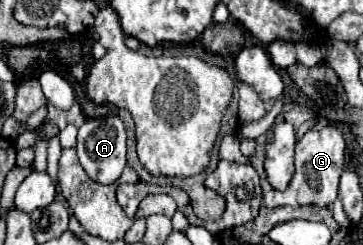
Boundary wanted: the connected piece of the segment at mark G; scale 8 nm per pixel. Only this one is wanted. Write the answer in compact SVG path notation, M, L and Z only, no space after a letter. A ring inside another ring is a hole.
M333 125L323 127L321 131L307 131L295 147L295 177L289 183L285 191L269 191L263 195L265 207L277 207L277 205L319 205L329 207L337 197L337 185L339 177L346 168L345 153L346 144L339 129Z

